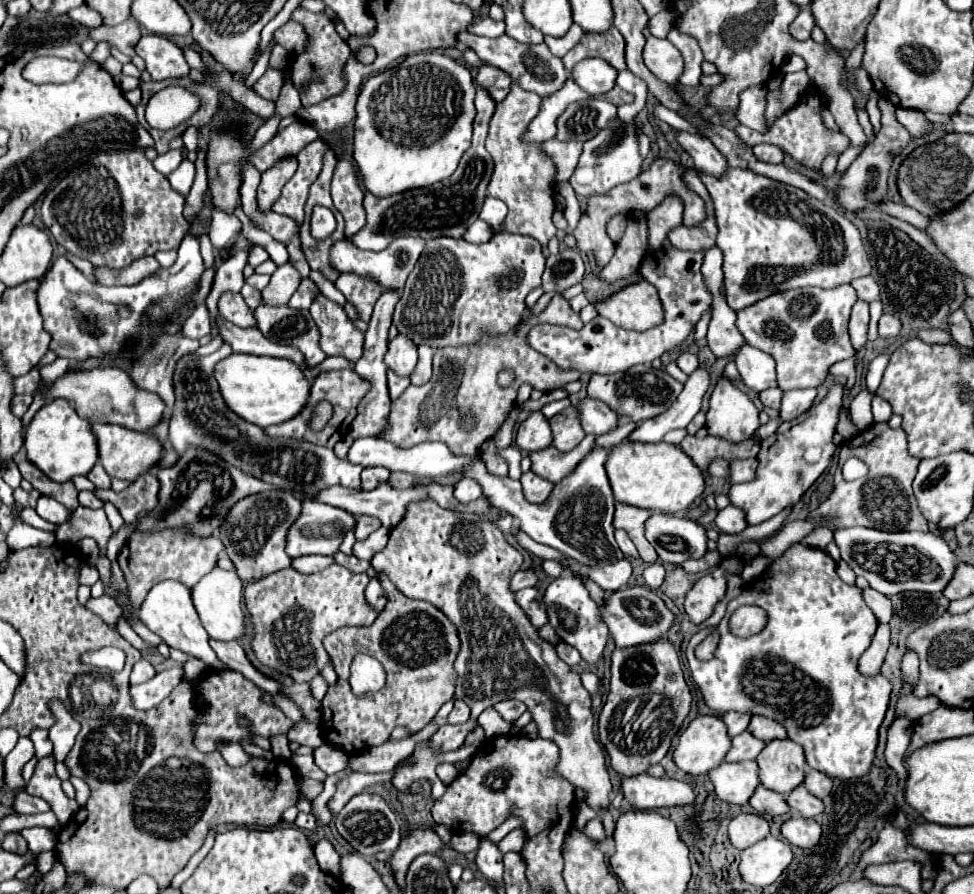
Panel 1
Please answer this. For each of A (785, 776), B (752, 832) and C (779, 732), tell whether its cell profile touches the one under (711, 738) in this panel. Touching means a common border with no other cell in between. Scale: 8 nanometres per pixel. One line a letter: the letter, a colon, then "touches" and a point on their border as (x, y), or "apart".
A: apart
B: apart
C: apart

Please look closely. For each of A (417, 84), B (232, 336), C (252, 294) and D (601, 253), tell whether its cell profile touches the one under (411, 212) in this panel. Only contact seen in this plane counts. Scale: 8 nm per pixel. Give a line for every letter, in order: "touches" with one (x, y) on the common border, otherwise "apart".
A: touches (453, 171)
B: apart
C: apart
D: apart

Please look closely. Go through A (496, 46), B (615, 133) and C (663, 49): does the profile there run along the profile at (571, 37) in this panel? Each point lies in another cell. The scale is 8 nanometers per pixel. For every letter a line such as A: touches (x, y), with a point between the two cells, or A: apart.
A: touches (551, 51)
B: apart
C: apart

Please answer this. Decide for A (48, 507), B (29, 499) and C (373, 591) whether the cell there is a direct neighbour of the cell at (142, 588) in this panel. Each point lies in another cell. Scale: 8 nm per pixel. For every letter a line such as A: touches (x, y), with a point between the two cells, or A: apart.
A: apart
B: apart
C: apart

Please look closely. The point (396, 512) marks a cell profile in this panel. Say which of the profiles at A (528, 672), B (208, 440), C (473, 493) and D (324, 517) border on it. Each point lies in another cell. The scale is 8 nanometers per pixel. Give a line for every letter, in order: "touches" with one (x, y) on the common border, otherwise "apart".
A: touches (418, 501)
B: touches (329, 487)
C: touches (453, 493)
D: touches (332, 505)

